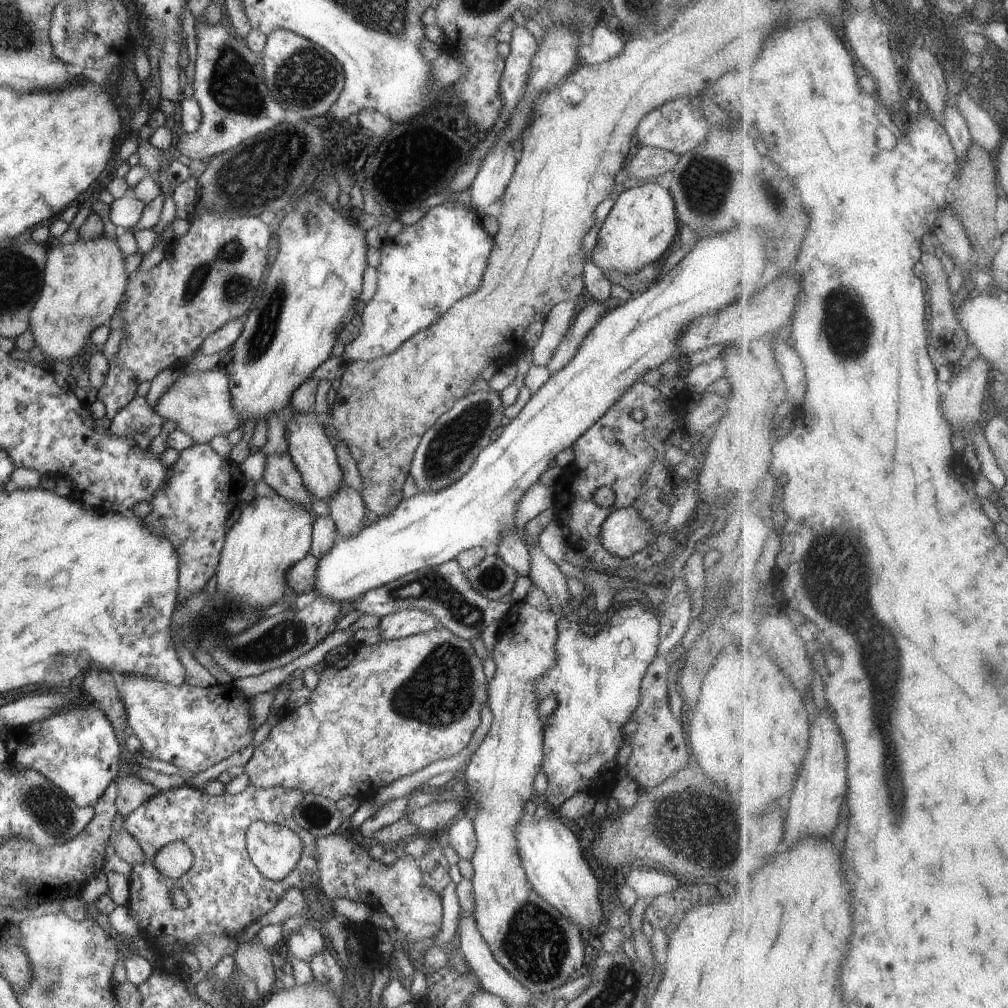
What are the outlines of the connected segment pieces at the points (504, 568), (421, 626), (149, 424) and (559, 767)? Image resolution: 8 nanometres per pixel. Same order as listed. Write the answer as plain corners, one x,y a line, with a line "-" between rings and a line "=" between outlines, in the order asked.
487,554
478,566
464,570
472,588
488,600
499,598
515,589
518,573
499,556
=
401,610
381,618
376,627
380,632
380,640
400,640
438,626
438,620
424,610
=
134,397
119,410
109,427
110,434
128,438
136,432
146,432
151,438
158,436
164,420
158,418
144,397
=
624,602
612,612
610,622
604,624
594,636
586,635
580,630
577,609
568,616
559,618
557,655
558,662
552,670
548,670
534,684
534,694
538,700
553,696
557,707
550,716
544,719
544,760
542,772
547,778
547,789
544,799
552,804
554,811
570,800
578,792
587,792
590,782
596,776
608,774
610,770
618,770
616,754
625,743
623,727
634,716
634,710
640,704
641,682
647,671
647,666
658,655
659,612
656,608
646,608
643,603

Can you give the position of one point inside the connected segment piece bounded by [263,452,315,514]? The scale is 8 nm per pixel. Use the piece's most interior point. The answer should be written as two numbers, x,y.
281,474

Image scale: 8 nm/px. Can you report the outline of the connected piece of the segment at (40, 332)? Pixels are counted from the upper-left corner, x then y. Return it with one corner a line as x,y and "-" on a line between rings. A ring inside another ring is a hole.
104,235
90,242
79,239
74,244
53,240
47,252
44,288
31,310
29,327
35,346
51,366
55,362
72,362
90,344
90,332
109,323
123,300
129,274
117,241
108,240

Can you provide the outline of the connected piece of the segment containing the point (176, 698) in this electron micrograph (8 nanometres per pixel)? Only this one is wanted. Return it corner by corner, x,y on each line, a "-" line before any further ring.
120,676
116,677
116,681
118,696
126,708
127,726
132,728
133,734
140,740
142,753
168,764
173,763
183,773
190,772
198,776
200,772
245,749
254,738
254,722
250,722
250,702
232,684
216,684
207,688
187,683
172,686
144,676

